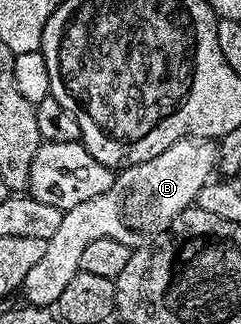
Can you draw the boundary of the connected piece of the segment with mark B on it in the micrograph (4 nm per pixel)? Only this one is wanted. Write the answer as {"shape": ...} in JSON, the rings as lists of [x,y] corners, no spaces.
{"shape":[[[191,136],[180,142],[172,142],[172,146],[168,146],[168,150],[164,150],[161,154],[153,154],[149,158],[142,158],[139,164],[134,164],[123,167],[117,173],[112,182],[112,186],[108,186],[108,190],[104,190],[104,194],[96,194],[96,198],[88,198],[88,202],[80,202],[80,206],[72,206],[63,211],[63,221],[57,227],[56,234],[51,236],[50,240],[46,241],[46,249],[44,250],[44,258],[40,258],[40,262],[36,262],[36,266],[32,266],[32,270],[28,270],[28,278],[24,285],[24,293],[26,292],[25,303],[35,308],[50,308],[57,305],[60,294],[64,294],[64,286],[68,286],[68,282],[72,282],[72,278],[77,274],[80,266],[80,253],[92,242],[97,242],[100,238],[116,238],[116,242],[124,242],[130,249],[141,248],[143,244],[148,244],[150,241],[167,232],[170,229],[172,218],[176,218],[176,214],[180,214],[185,208],[191,207],[197,201],[200,190],[204,185],[211,183],[213,172],[218,168],[218,144],[213,139],[204,136]]]}

